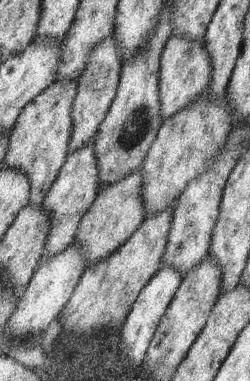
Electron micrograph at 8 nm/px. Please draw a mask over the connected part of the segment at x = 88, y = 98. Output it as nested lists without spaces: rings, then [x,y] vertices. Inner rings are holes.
[[[114,35],[103,41],[92,52],[88,67],[78,80],[78,91],[72,108],[73,130],[68,146],[69,155],[85,147],[98,134],[99,127],[102,126],[102,122],[109,114],[111,105],[118,95],[123,65],[123,59],[118,55],[118,45]]]

